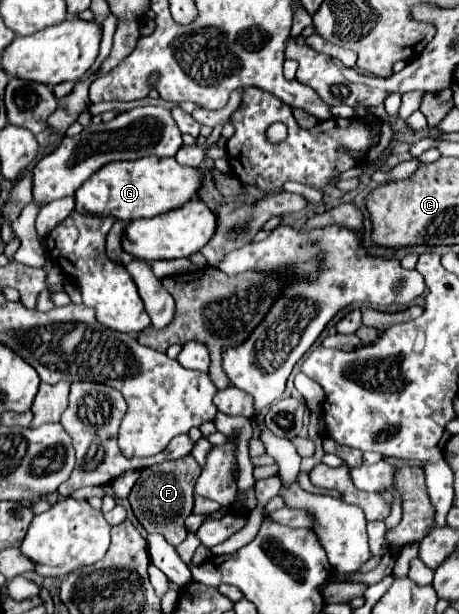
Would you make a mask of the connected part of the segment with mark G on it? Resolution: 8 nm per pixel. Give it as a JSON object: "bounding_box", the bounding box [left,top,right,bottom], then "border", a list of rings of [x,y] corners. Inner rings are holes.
{"bounding_box":[75,157,199,221],"border":[[[145,157],[135,161],[111,161],[93,173],[81,189],[75,191],[75,211],[91,215],[111,215],[119,221],[155,217],[177,209],[199,195],[199,169],[183,167],[173,157]]]}

